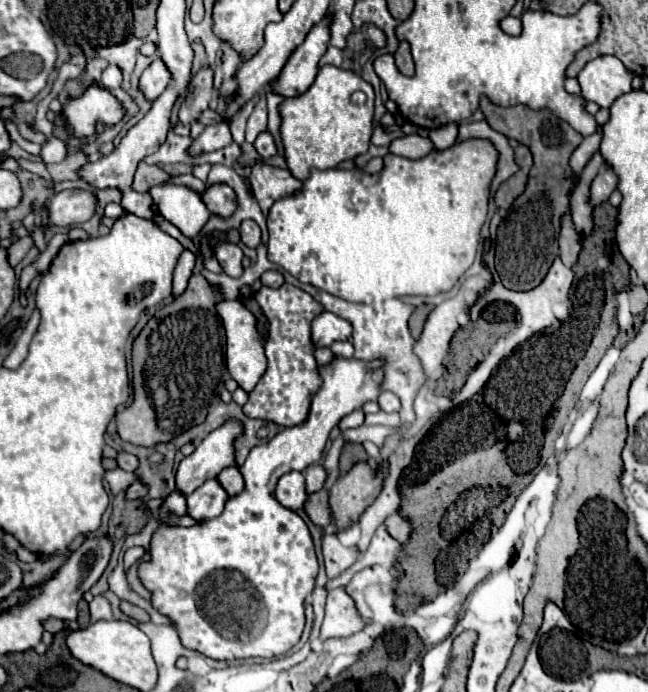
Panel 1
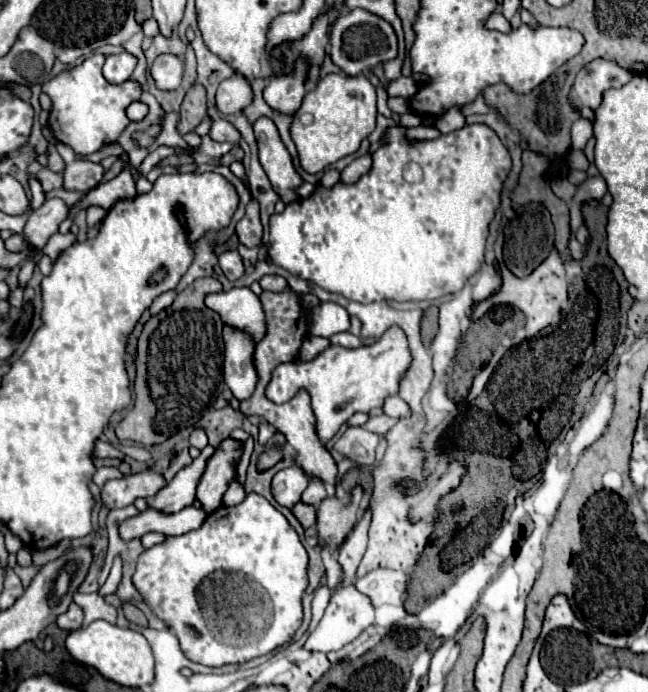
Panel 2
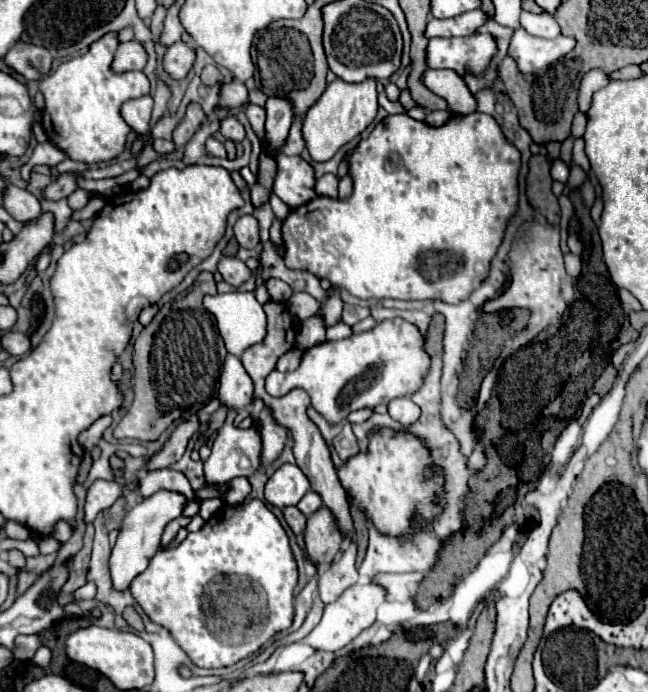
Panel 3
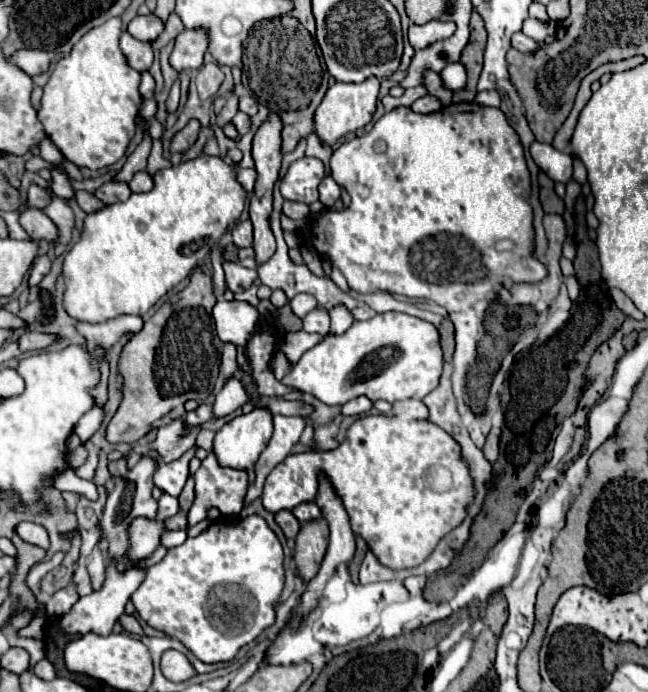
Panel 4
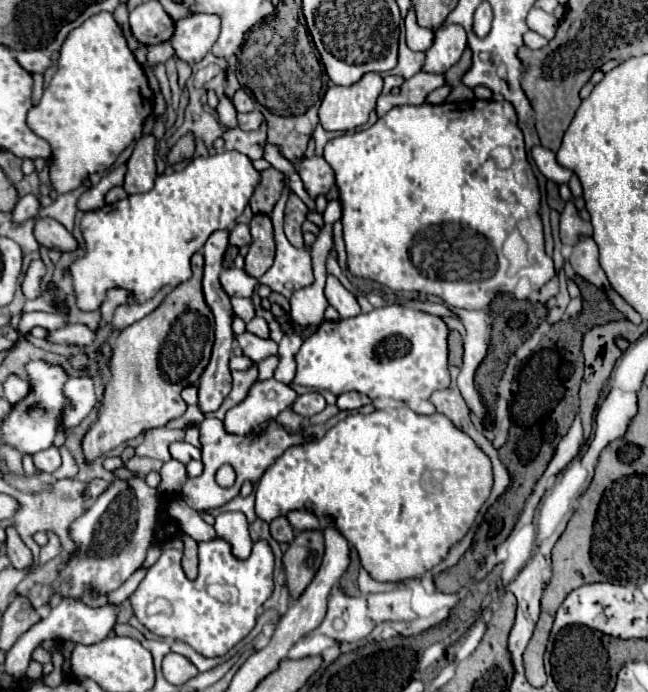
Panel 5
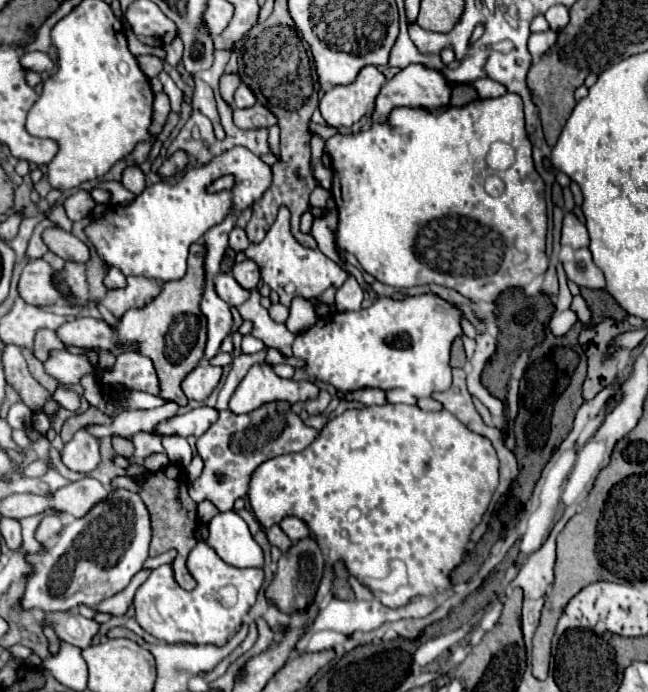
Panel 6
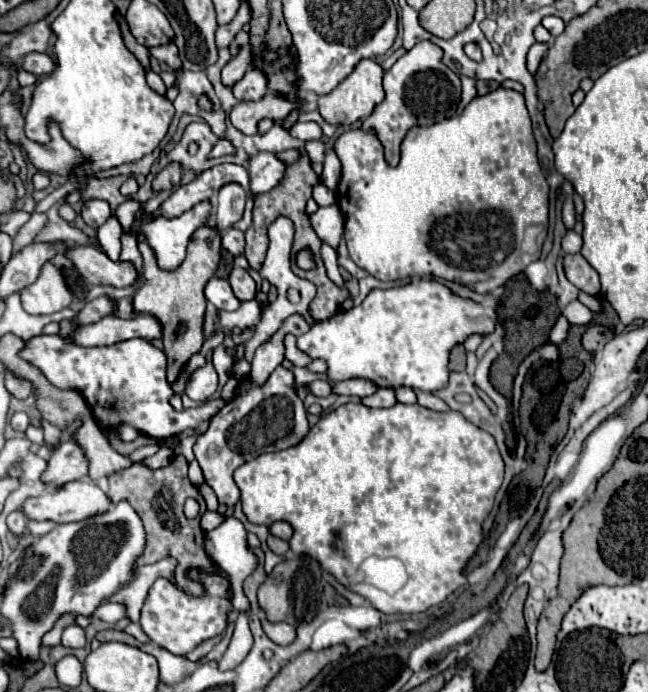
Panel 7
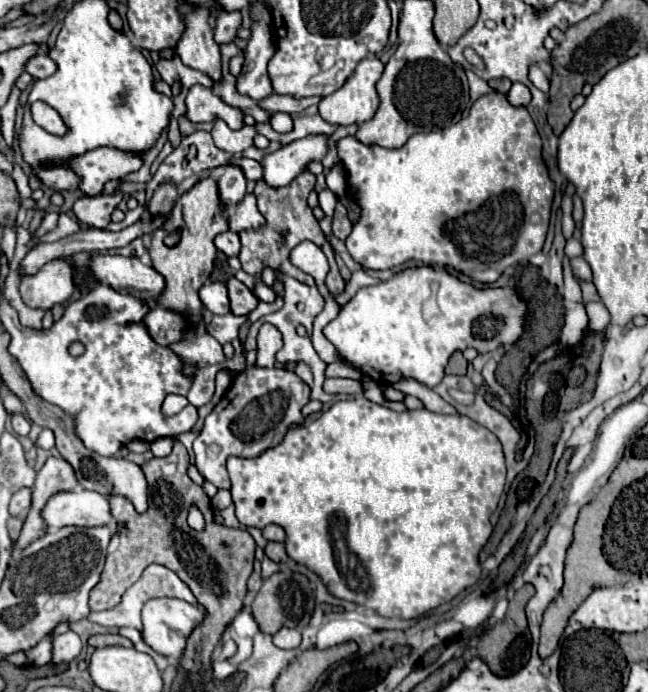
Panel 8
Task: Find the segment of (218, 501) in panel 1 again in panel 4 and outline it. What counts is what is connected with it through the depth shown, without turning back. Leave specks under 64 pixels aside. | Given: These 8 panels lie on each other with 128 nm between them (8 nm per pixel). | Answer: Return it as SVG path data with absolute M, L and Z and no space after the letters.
M254 408L252 412L248 414L240 414L236 418L232 418L230 422L226 422L218 432L216 432L216 438L214 438L214 452L218 456L218 462L222 466L232 466L232 468L244 468L248 470L249 485L255 481L255 464L258 462L258 456L260 452L266 448L272 432L270 432L270 426L272 426L272 414L268 408Z

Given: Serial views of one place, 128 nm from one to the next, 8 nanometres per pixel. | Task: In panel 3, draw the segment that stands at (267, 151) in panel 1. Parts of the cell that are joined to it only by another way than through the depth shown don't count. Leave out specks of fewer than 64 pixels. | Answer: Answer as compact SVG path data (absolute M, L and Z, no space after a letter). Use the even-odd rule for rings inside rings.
M246 104L246 116L248 116L254 132L256 132L258 138L262 140L262 136L264 136L264 120L266 120L264 108L260 108L260 106L256 106L256 104ZM282 152L276 154L276 160L278 172L272 192L288 206L302 206L308 204L308 200L314 200L316 198L314 168L306 160L290 158L284 156Z

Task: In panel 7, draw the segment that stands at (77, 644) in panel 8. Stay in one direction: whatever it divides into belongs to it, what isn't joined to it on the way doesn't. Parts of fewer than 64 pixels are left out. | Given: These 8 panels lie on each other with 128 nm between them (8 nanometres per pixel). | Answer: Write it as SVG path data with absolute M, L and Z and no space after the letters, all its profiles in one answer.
M68 626L62 632L62 646L66 646L66 648L82 648L84 644L86 644L86 638L84 638L84 630L82 628Z

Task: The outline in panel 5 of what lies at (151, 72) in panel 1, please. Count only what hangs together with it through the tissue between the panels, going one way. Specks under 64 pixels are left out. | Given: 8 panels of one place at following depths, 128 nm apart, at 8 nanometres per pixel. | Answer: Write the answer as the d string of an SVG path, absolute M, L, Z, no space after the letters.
M194 14L176 22L176 32L170 44L176 50L176 56L194 64L204 58L220 34L220 16L212 14Z

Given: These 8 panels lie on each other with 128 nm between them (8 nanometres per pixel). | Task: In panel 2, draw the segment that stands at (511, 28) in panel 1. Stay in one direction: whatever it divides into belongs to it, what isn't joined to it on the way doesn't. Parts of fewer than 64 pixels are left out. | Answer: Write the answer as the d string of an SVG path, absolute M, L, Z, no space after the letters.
M492 12L492 16L488 16L488 20L484 22L484 26L488 30L498 30L498 32L510 32L510 24L508 20L500 14L500 12Z

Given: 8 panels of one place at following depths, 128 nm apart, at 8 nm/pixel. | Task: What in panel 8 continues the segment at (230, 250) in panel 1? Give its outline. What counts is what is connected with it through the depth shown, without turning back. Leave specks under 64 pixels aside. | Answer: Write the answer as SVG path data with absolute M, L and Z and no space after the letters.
M206 282L200 288L200 300L204 304L204 308L212 314L228 314L230 306L228 306L228 290L226 284L222 282Z

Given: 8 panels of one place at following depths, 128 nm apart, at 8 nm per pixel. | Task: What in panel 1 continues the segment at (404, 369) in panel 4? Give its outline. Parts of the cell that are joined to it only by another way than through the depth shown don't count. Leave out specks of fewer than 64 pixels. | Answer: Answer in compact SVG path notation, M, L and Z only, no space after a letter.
M334 356L334 360L326 366L320 366L320 378L322 378L322 386L320 390L316 392L316 396L312 397L312 408L310 408L310 416L308 420L302 424L302 426L296 426L296 428L284 428L280 434L276 434L270 442L266 442L264 446L256 446L252 448L252 452L248 454L248 460L244 462L244 466L240 468L242 470L242 476L244 476L244 482L246 482L246 488L242 494L234 496L234 498L228 498L226 506L224 506L224 512L218 516L218 518L212 518L212 520L206 520L204 524L194 524L190 528L176 528L176 526L158 526L158 530L152 534L152 540L150 540L150 560L148 562L140 562L138 564L138 576L142 580L142 584L152 592L152 606L168 616L178 634L180 634L180 640L182 644L188 648L188 650L196 650L212 660L242 660L242 658L272 658L272 656L280 656L280 654L286 654L302 636L302 630L304 630L304 600L306 596L314 590L314 580L316 580L316 574L318 574L318 560L316 560L316 552L314 552L314 544L312 544L312 538L310 538L310 532L304 524L304 520L284 508L282 504L276 502L276 498L272 498L272 492L274 492L274 486L278 482L278 478L286 472L292 472L292 470L304 470L312 464L316 464L320 458L322 458L322 452L324 452L324 446L328 442L328 436L330 436L330 430L350 412L362 408L366 402L376 402L382 388L380 384L384 382L384 360L356 360L356 358L342 358L342 356Z

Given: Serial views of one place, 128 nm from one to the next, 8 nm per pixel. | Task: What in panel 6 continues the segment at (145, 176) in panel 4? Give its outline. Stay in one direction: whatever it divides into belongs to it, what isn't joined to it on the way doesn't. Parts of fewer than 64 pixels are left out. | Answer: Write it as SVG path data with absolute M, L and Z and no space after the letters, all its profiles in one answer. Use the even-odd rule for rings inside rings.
M156 94L156 100L154 100L154 122L150 126L150 134L152 136L156 136L162 130L166 118L168 118L168 112L170 112L168 96L166 94ZM132 166L132 168L128 168L128 170L130 170L130 174L124 174L122 182L124 182L126 188L130 188L130 192L140 194L140 192L144 190L144 174L142 174L136 166Z

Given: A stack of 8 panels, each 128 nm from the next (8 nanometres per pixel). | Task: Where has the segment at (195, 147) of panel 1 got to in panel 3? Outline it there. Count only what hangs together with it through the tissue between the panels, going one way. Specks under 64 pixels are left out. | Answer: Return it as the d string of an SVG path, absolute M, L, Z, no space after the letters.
M224 118L222 124L220 124L220 132L234 140L234 142L242 142L244 140L244 126L236 120L236 118Z

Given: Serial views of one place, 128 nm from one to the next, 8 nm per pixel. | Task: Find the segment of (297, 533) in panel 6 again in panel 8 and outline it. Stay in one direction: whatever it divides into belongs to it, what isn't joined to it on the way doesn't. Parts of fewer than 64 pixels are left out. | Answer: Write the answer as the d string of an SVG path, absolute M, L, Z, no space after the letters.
M268 524L264 530L262 530L262 534L264 534L264 538L266 540L272 540L272 542L284 542L284 530L280 528L280 526L276 526L276 524Z

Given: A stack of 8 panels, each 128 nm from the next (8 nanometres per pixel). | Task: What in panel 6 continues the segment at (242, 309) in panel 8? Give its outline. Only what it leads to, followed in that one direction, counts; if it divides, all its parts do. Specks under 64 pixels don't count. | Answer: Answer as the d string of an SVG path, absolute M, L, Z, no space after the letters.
M246 260L242 264L236 264L232 268L232 276L234 280L242 286L242 288L248 288L248 290L254 290L258 280L260 280L260 272L258 272L258 266L252 262L252 260Z

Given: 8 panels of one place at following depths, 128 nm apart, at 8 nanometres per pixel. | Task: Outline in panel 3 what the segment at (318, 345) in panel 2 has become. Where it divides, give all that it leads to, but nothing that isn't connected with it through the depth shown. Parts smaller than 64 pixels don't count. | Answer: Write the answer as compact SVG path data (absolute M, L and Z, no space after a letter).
M320 312L302 320L298 326L298 332L296 332L296 346L300 350L306 350L318 342L324 342L326 340L324 330L326 330L326 326L324 326L324 318Z

